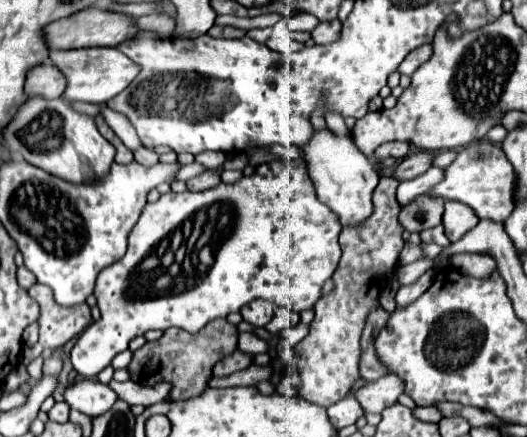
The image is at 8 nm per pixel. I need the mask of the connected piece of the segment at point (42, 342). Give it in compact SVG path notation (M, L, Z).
M35 283L29 289L29 295L37 299L37 303L41 305L41 315L39 315L39 341L33 347L22 351L21 363L25 366L41 355L45 349L63 347L69 339L79 335L91 323L89 305L81 303L73 307L63 307L53 299L51 287L43 283Z

